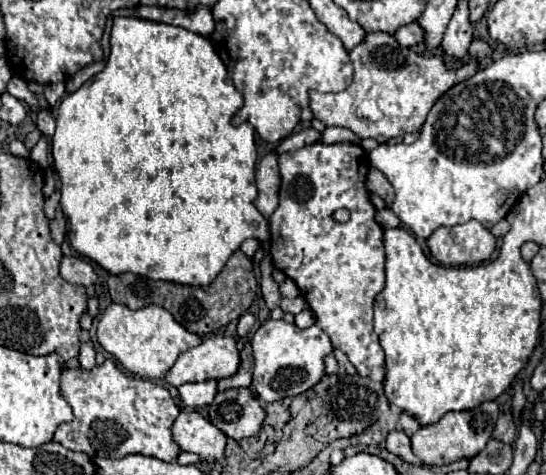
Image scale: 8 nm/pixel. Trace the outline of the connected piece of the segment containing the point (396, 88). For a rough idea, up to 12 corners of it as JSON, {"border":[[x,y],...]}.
{"border":[[389,33],[349,51],[353,83],[309,91],[313,117],[385,143],[473,77]]}

